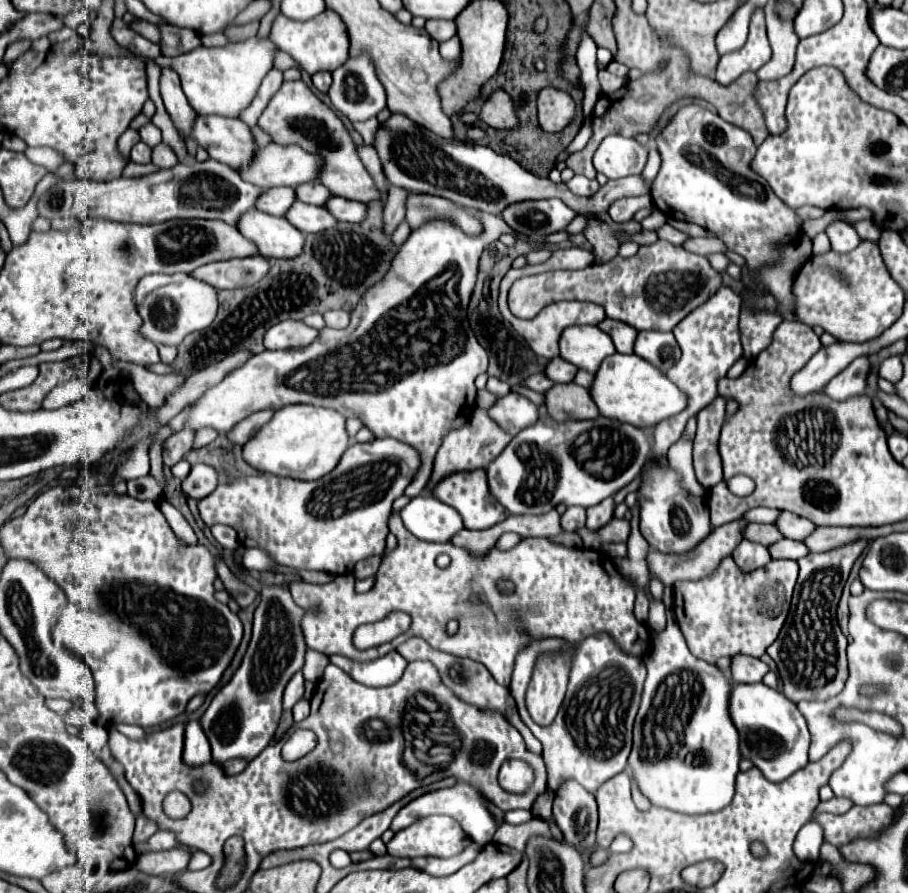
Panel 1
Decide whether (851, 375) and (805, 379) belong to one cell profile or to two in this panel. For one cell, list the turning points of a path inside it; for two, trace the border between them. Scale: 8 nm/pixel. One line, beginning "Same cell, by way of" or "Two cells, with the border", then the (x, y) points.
Two cells, with the border (822, 393), (827, 383), (835, 375), (841, 373), (849, 363), (852, 363), (859, 357), (867, 356)

